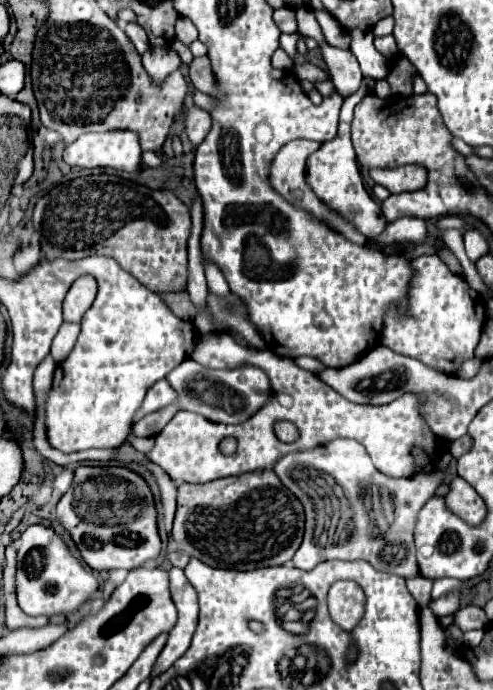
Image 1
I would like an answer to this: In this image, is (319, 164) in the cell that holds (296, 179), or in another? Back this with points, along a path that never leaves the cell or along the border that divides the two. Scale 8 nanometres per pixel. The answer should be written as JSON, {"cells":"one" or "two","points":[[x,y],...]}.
{"cells":"two","points":[[321,143],[317,151],[307,159],[307,181],[311,189],[329,207],[332,207],[332,210],[344,215],[361,232]]}

